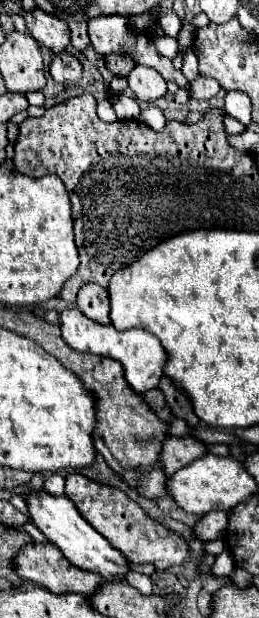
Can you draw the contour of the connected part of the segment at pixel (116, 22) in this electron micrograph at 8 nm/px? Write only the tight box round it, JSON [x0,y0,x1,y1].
[88,16,188,88]

